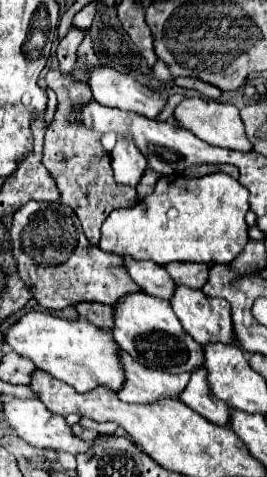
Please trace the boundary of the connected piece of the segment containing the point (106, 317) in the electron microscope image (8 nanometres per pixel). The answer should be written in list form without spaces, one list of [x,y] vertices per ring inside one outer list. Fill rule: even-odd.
[[[82,302],[82,304],[76,304],[76,310],[80,318],[86,318],[88,322],[94,322],[96,326],[112,328],[112,306],[96,304],[96,302]]]

